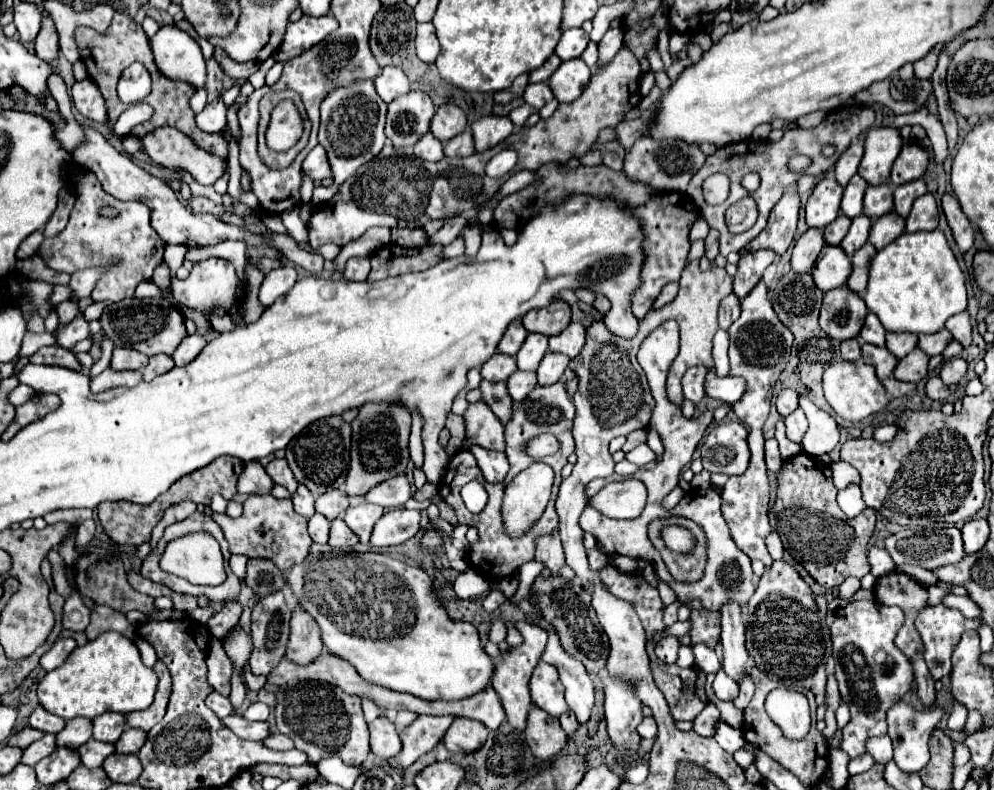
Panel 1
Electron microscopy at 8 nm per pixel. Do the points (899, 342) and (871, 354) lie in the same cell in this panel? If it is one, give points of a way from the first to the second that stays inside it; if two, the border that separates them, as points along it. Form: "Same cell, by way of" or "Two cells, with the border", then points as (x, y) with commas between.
Two cells, with the border (885, 346), (886, 349), (888, 349), (888, 351), (890, 351), (890, 353), (894, 355), (894, 357), (897, 357), (899, 360)

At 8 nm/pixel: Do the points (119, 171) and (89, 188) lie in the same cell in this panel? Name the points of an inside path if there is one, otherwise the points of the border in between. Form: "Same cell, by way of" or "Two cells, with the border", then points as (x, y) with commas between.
Two cells, with the border (73, 162), (92, 171), (97, 180), (102, 184), (102, 187), (116, 199), (144, 202), (151, 211), (152, 229), (162, 239)

